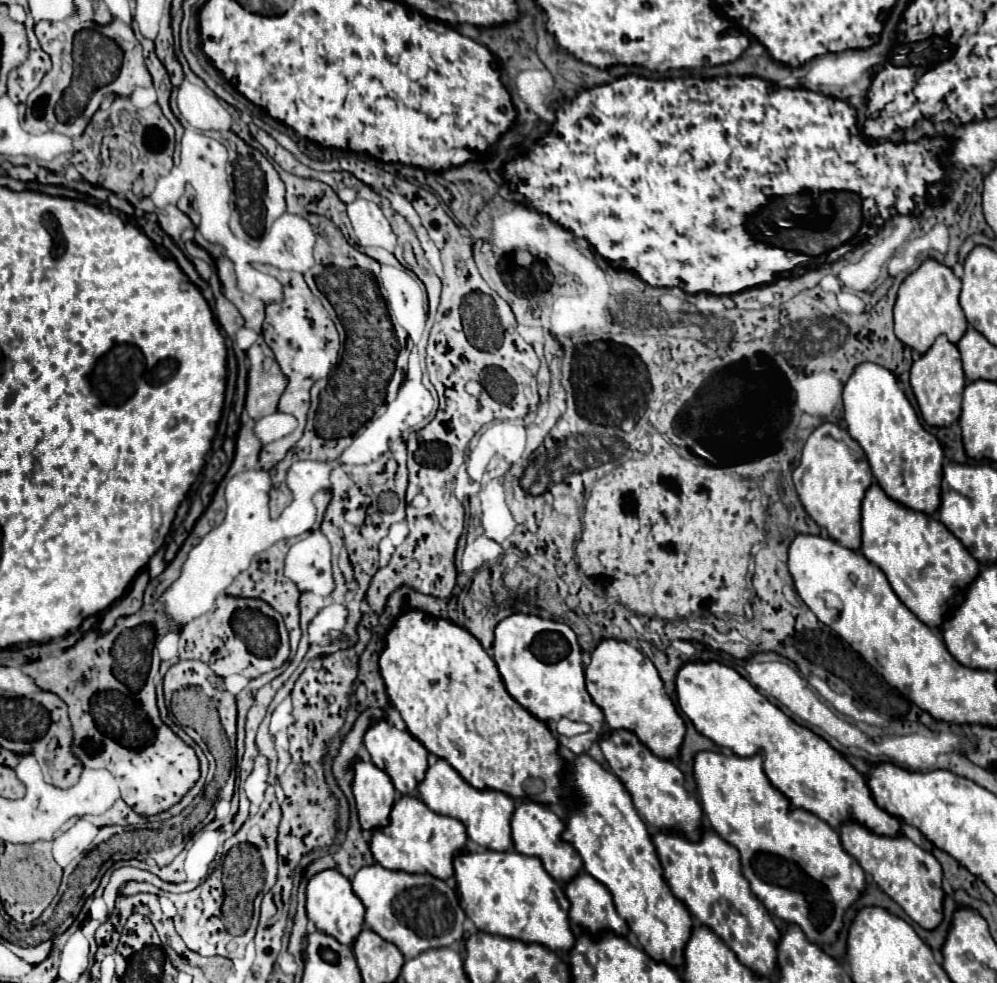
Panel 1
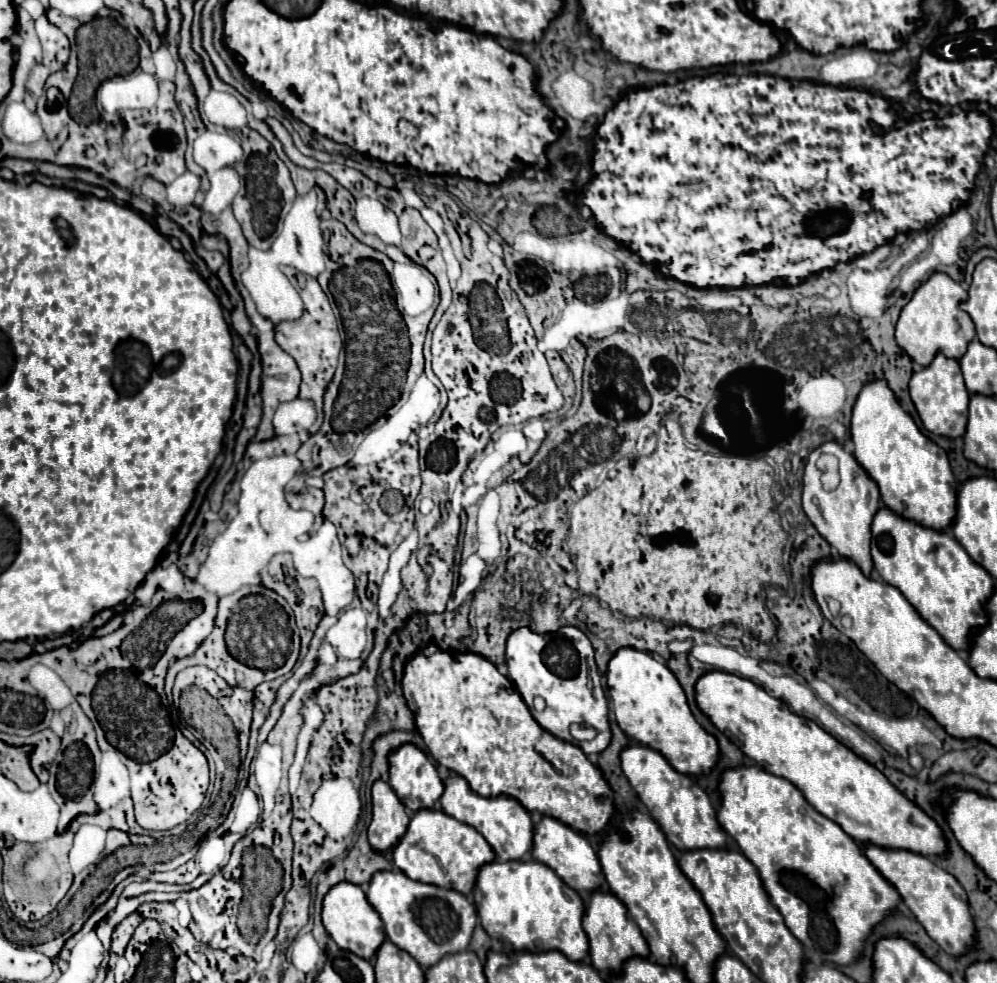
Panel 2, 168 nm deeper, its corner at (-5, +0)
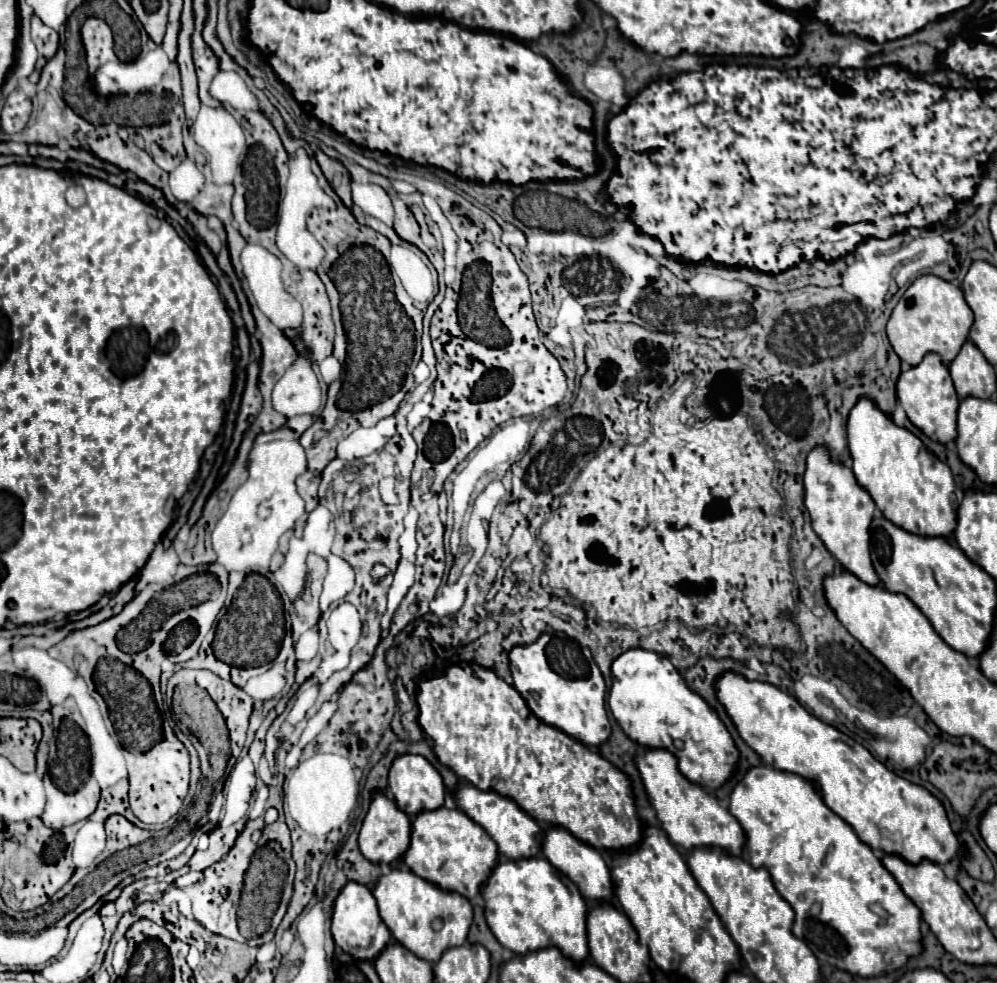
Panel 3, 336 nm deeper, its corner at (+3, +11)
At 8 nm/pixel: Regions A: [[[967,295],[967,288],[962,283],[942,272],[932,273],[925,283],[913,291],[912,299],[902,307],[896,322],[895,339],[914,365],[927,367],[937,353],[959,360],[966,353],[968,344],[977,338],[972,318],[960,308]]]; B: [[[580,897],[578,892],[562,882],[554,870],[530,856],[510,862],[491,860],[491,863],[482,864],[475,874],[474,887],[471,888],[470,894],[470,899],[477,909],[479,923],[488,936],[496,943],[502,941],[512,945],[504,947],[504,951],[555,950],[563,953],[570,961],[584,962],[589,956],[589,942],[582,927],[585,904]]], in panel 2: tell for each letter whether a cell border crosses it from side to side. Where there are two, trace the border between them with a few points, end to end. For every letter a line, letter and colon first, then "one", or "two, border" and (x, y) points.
A: one
B: one

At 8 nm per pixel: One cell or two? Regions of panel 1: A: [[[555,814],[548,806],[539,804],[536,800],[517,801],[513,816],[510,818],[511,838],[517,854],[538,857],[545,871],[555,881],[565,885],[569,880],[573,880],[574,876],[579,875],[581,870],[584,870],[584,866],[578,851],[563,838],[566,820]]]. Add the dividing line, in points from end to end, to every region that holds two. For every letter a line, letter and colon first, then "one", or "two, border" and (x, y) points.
A: one

